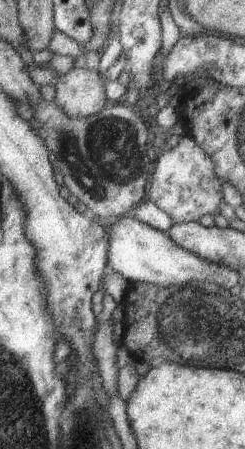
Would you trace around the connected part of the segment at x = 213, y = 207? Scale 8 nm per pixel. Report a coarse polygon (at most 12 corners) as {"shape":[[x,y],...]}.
{"shape":[[186,132],[153,164],[146,199],[173,223],[219,213],[220,179]]}

